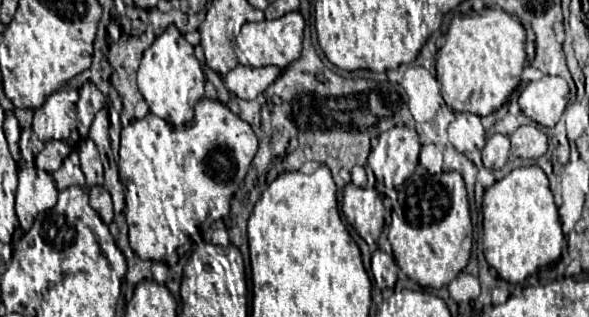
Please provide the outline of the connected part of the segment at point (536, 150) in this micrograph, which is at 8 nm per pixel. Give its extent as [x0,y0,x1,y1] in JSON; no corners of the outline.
[511,125,547,159]

